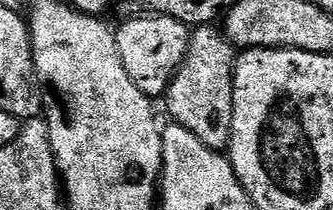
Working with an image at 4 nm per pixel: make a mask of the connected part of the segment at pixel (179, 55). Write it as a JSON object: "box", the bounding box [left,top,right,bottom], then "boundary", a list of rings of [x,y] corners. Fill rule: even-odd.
{"box":[115,16,190,99],"boundary":[[[133,16],[125,20],[121,27],[118,25],[115,33],[119,56],[123,56],[123,68],[127,68],[127,76],[135,80],[135,88],[139,88],[139,92],[143,92],[148,98],[160,99],[187,56],[190,27],[170,18]]]}

